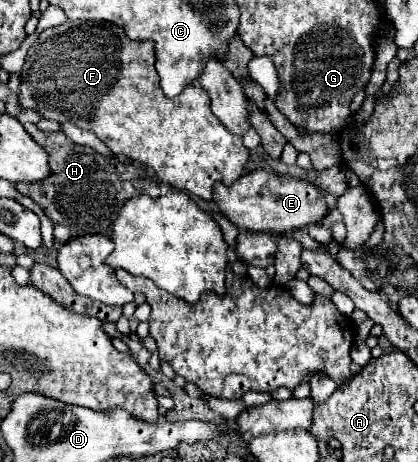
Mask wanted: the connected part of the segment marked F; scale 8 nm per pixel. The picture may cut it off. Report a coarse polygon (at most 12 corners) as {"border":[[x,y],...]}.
{"border":[[67,20],[25,56],[19,104],[95,132],[203,200],[249,150],[153,42]]}

